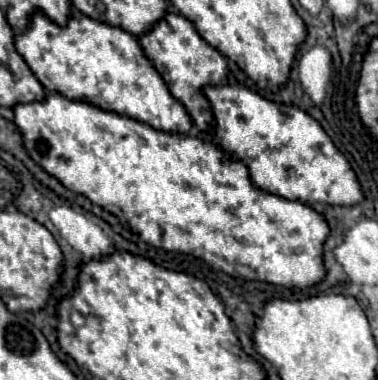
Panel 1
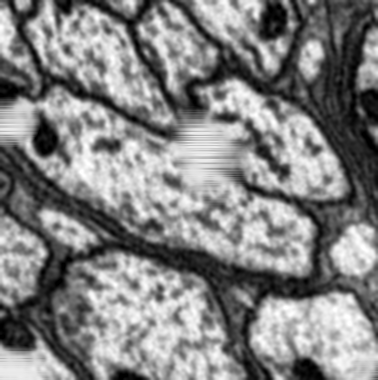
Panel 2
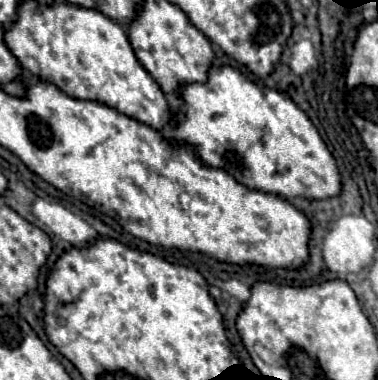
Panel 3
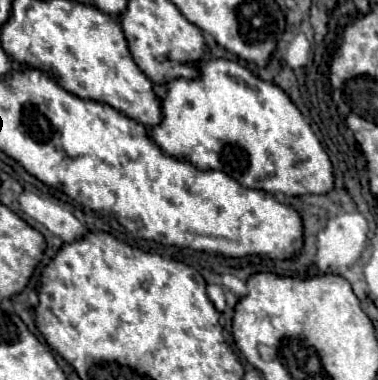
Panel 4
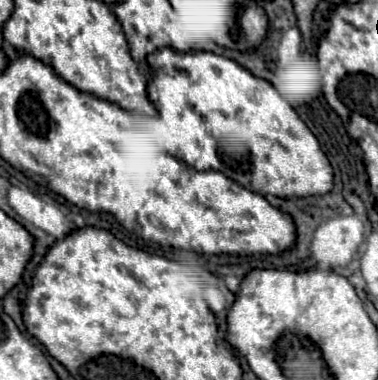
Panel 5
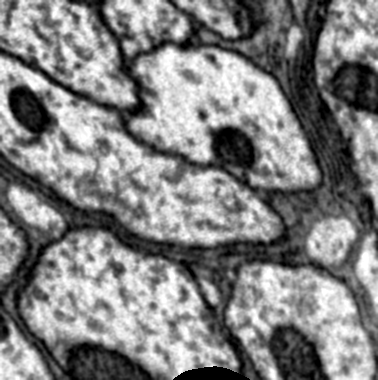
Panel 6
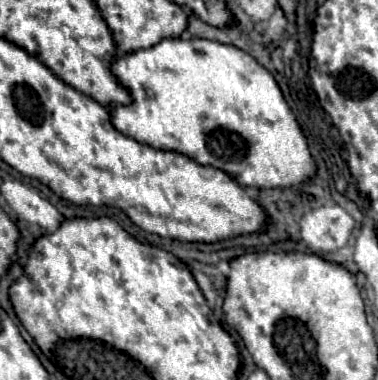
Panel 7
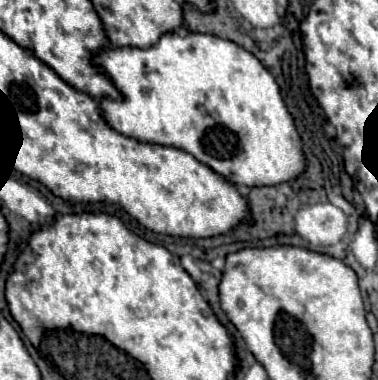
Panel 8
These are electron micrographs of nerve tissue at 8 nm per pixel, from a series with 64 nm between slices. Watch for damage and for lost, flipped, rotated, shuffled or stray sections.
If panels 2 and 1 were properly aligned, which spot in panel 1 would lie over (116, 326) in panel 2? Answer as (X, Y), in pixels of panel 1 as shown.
(112, 329)

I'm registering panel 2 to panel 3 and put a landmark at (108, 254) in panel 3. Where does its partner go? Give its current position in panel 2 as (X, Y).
(109, 256)

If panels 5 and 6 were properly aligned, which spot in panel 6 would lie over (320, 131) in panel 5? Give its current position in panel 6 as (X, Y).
(315, 128)

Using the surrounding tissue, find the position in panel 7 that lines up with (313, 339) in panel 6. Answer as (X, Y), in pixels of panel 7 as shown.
(316, 333)

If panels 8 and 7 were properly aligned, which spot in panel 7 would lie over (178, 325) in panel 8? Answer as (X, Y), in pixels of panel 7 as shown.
(178, 325)

